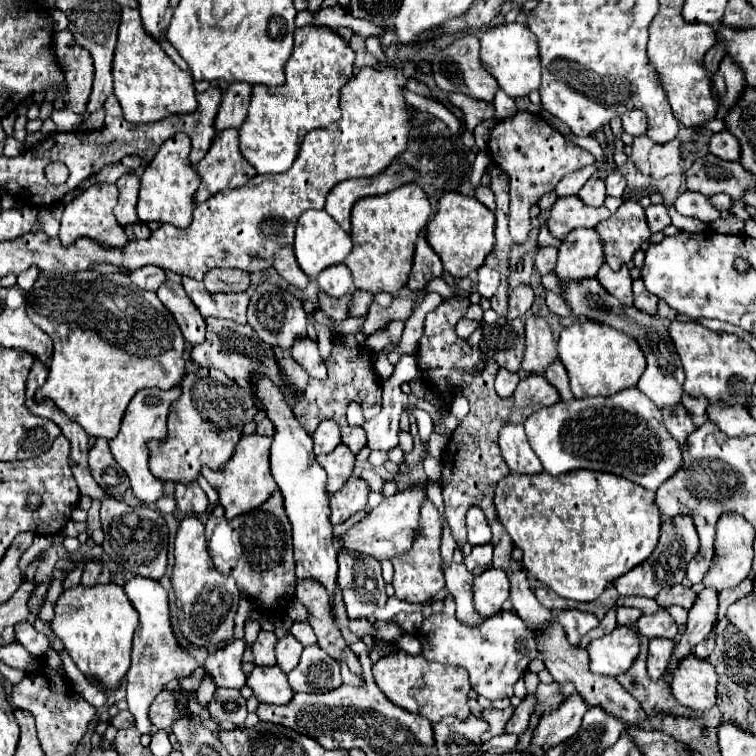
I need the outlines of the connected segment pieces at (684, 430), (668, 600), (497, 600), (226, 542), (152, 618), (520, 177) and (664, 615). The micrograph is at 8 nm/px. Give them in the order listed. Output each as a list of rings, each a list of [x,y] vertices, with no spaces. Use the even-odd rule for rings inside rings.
[[[677,406],[677,408],[663,408],[661,410],[665,426],[669,428],[669,434],[679,440],[681,444],[687,442],[687,436],[697,428],[691,420],[691,414],[687,412],[687,408]]]
[[[675,584],[671,588],[665,588],[657,594],[657,604],[659,606],[671,606],[671,604],[679,604],[683,608],[691,608],[693,606],[693,600],[695,600],[695,592],[691,588],[685,588],[683,584]]]
[[[499,568],[483,570],[473,582],[475,608],[481,616],[495,616],[509,598],[509,580]]]
[[[275,492],[263,506],[241,514],[233,520],[223,516],[221,504],[213,508],[205,522],[207,546],[215,568],[235,578],[237,588],[257,604],[257,608],[271,608],[281,612],[283,604],[295,596],[295,560],[291,522],[283,508],[281,492]]]
[[[133,576],[125,582],[125,592],[133,608],[139,612],[139,626],[135,630],[133,638],[133,660],[131,668],[127,670],[127,706],[129,712],[135,716],[135,728],[145,734],[151,730],[151,722],[147,722],[147,712],[155,696],[167,688],[169,682],[187,678],[193,674],[195,668],[199,668],[197,660],[177,642],[173,628],[171,628],[171,616],[169,616],[169,598],[167,590],[157,582],[141,576]]]
[[[517,112],[511,118],[499,120],[491,132],[491,140],[487,144],[493,162],[503,168],[509,176],[511,184],[511,214],[509,214],[509,232],[513,242],[521,244],[527,240],[529,232],[529,208],[547,192],[555,190],[563,176],[589,166],[595,162],[591,152],[571,144],[557,130],[553,130],[539,114]]]
[[[659,608],[649,616],[641,616],[637,620],[637,632],[647,638],[677,638],[677,622],[669,616],[667,610]]]

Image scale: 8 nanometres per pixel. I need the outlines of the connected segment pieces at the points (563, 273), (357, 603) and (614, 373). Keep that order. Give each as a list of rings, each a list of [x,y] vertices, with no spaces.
[[[573,230],[561,240],[555,274],[561,282],[579,282],[597,276],[603,266],[601,242],[595,230]]]
[[[343,546],[339,548],[339,578],[337,578],[337,584],[341,586],[349,618],[373,616],[375,608],[383,606],[385,600],[387,600],[385,580],[381,576],[379,560],[363,554],[363,552],[353,552],[351,548],[343,548]]]
[[[577,322],[567,326],[559,336],[557,352],[569,374],[575,398],[613,396],[619,390],[635,386],[645,370],[645,356],[637,340],[599,322]]]

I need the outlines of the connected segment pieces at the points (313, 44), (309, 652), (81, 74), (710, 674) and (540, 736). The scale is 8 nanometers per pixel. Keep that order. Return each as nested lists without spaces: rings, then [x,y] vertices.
[[[303,26],[295,30],[295,48],[285,64],[285,84],[255,84],[249,114],[239,128],[241,154],[259,174],[285,172],[299,154],[301,140],[315,128],[325,128],[341,118],[339,92],[349,82],[355,52],[327,26]]]
[[[307,646],[295,670],[289,672],[289,684],[293,692],[323,694],[335,690],[343,684],[339,662],[333,660],[319,646]]]
[[[69,30],[55,32],[57,58],[67,78],[67,108],[75,114],[87,110],[87,100],[93,82],[93,60],[85,48],[81,48]]]
[[[685,656],[669,678],[673,698],[693,710],[707,710],[715,706],[717,674],[715,668],[701,658]]]
[[[575,692],[571,694],[559,708],[551,710],[549,714],[545,714],[539,722],[539,726],[535,728],[533,734],[533,746],[557,746],[563,740],[571,738],[579,726],[581,726],[581,718],[587,712],[587,704],[585,700]]]

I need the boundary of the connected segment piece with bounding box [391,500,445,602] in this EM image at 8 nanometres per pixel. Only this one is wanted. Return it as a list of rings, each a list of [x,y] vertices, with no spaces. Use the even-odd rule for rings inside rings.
[[[425,500],[425,508],[421,510],[421,534],[413,542],[413,548],[405,554],[399,554],[391,558],[395,574],[393,574],[393,588],[395,596],[405,602],[427,602],[431,600],[443,586],[445,586],[445,576],[441,570],[441,558],[439,558],[439,546],[441,546],[441,518],[431,504],[431,500]]]

